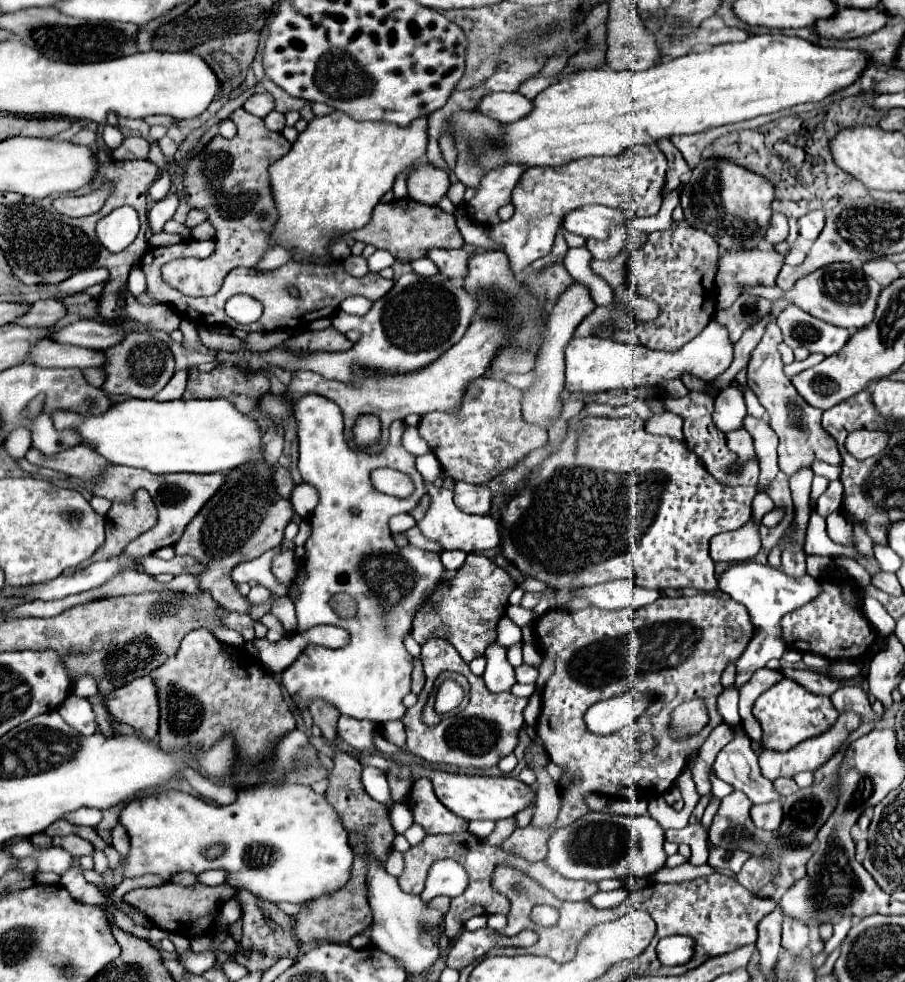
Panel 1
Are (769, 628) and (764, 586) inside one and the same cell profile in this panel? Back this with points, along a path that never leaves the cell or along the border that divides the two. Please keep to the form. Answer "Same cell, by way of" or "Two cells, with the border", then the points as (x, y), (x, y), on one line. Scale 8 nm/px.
Same cell, by way of (762, 607)

